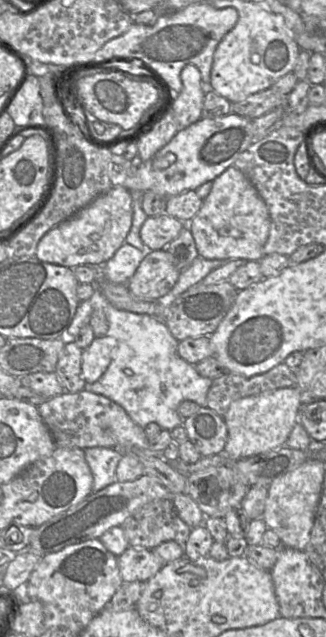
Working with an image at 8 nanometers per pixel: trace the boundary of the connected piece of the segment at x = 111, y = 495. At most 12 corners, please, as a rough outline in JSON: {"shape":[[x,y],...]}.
{"shape":[[144,474],[92,492],[33,529],[44,556],[99,539],[145,504],[170,497]]}

